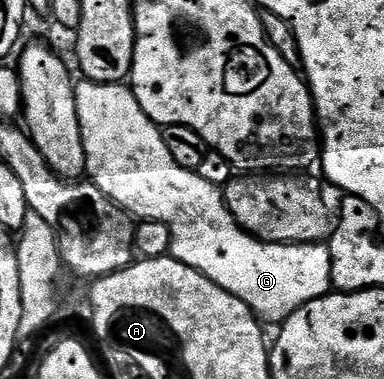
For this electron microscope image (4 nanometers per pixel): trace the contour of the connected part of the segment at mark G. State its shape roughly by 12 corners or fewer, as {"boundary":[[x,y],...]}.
{"boundary":[[76,84],[87,175],[172,258],[280,325],[325,243],[264,243],[167,153],[132,86]]}

